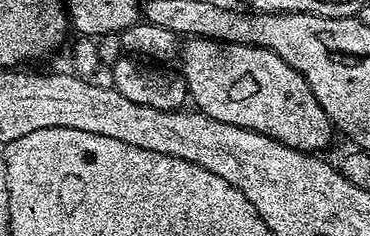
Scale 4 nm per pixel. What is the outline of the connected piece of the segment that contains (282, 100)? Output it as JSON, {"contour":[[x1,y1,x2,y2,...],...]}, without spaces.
{"contour":[[200,37,186,38,184,43,179,71,196,110,215,117,215,121,258,131,300,151,321,153,332,141,334,132,329,118,319,101,315,101,311,85,274,51,251,47,248,43,222,43]]}

